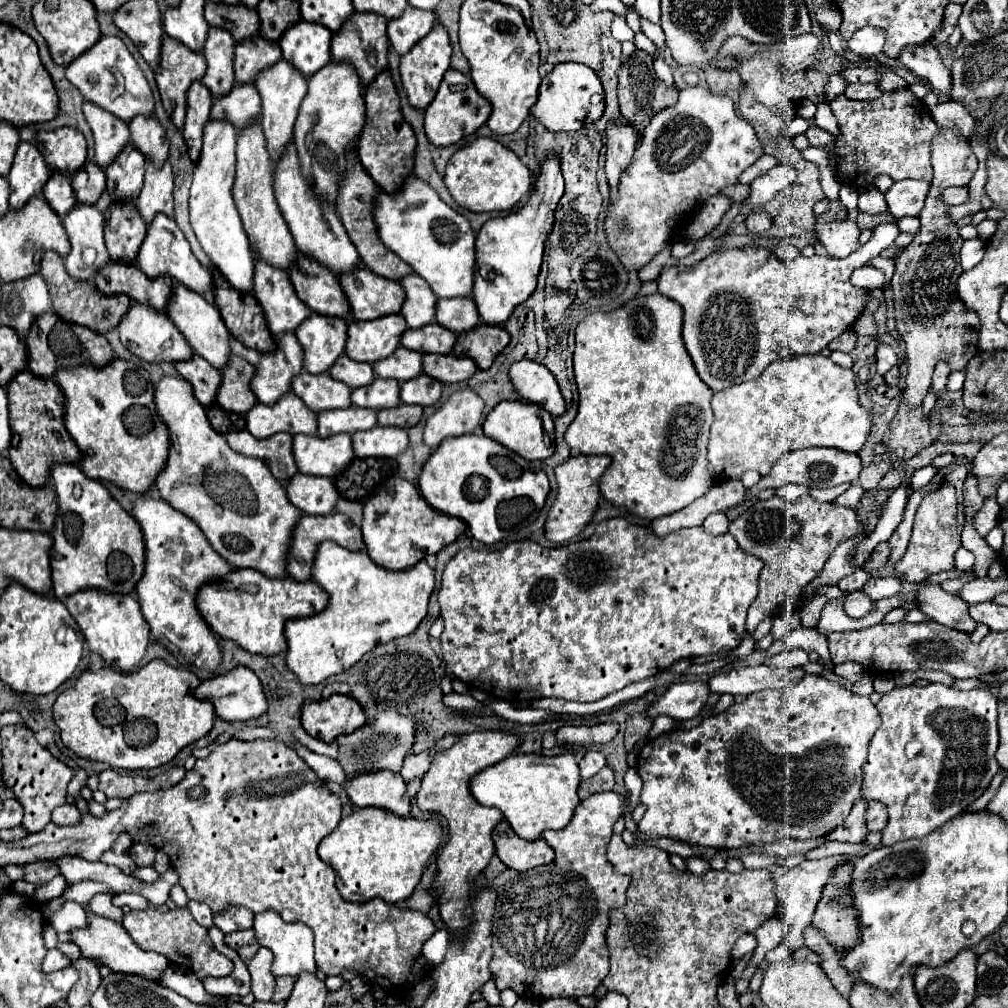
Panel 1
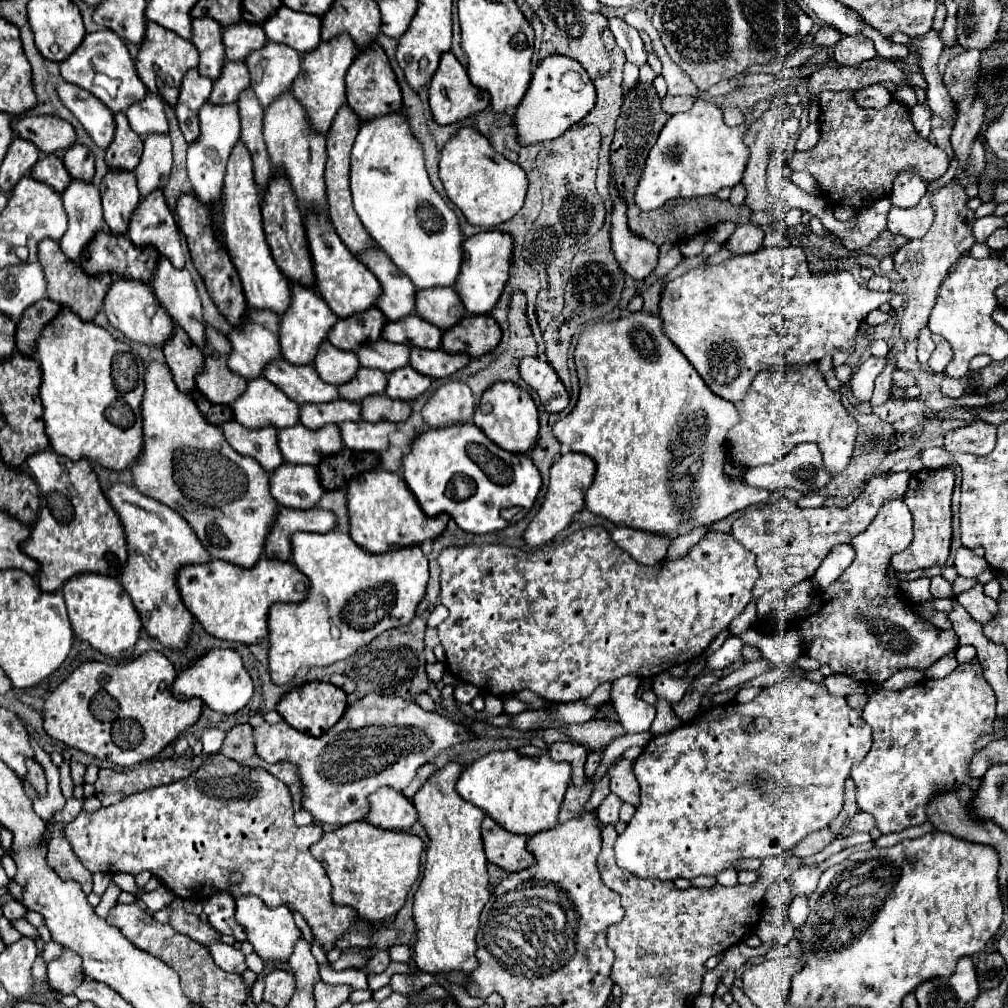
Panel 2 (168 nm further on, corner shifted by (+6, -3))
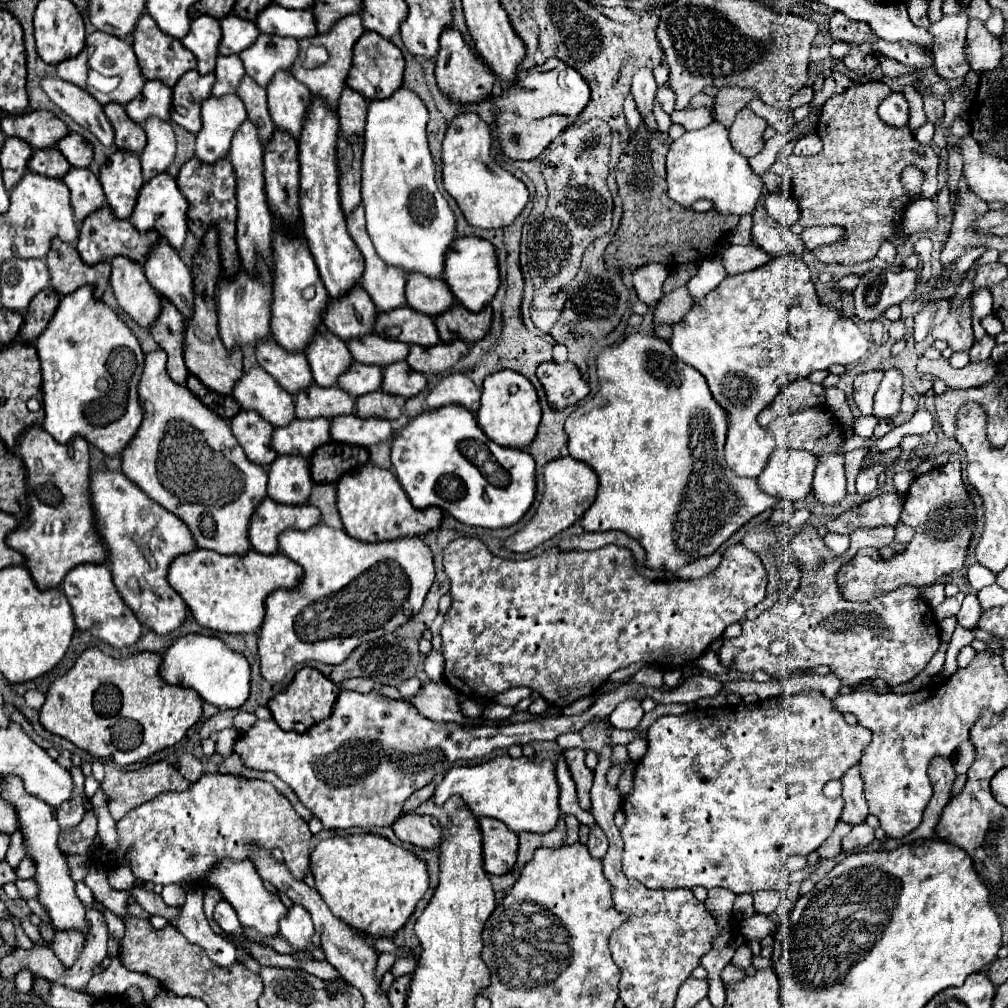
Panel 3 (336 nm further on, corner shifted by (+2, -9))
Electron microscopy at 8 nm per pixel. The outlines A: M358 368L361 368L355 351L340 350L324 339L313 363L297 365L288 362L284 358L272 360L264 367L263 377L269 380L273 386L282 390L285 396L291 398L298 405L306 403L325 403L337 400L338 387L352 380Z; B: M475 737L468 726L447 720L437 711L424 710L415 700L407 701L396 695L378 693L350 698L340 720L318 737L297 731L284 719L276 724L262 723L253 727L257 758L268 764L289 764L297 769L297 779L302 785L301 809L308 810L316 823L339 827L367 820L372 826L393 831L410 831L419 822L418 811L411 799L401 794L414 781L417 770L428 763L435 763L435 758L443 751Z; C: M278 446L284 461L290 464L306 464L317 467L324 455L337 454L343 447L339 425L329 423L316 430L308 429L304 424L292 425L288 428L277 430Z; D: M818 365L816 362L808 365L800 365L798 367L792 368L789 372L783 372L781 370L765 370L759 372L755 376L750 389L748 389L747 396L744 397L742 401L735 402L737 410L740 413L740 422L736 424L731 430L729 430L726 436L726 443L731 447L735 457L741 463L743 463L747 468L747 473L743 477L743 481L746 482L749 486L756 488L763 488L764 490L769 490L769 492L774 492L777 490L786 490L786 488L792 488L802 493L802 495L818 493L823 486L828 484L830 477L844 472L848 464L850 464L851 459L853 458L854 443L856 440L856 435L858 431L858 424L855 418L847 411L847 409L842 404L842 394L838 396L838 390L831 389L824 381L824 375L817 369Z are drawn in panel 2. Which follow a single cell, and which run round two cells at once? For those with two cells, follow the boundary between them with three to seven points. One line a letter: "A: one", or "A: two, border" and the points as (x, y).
A: two, border (313, 363), (315, 372), (324, 381), (332, 383), (337, 387)
B: two, border (401, 792), (389, 786), (382, 786), (374, 791), (368, 797), (370, 809), (366, 819)
C: one
D: two, border (748, 469), (775, 461), (798, 443), (812, 442), (819, 449), (823, 466), (832, 475)

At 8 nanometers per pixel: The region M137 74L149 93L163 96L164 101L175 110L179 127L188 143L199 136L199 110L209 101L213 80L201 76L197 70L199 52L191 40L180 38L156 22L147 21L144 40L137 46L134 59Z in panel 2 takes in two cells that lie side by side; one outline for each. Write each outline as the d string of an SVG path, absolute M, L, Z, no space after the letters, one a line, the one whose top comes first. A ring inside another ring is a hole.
M147 21L144 40L137 46L137 56L134 59L137 74L149 93L163 96L170 107L178 103L180 86L184 74L192 68L197 68L199 52L191 40L180 38L174 32L167 30L156 22Z
M197 68L184 74L179 90L178 103L174 105L179 127L188 143L199 136L199 110L209 101L213 80L201 76Z

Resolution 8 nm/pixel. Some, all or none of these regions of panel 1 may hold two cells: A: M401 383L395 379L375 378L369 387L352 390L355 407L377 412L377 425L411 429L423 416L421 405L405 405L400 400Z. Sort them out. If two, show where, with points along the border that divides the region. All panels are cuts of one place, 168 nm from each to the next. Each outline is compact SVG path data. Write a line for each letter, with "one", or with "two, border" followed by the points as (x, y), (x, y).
A: two, border (401, 402), (396, 406), (381, 409), (377, 412)

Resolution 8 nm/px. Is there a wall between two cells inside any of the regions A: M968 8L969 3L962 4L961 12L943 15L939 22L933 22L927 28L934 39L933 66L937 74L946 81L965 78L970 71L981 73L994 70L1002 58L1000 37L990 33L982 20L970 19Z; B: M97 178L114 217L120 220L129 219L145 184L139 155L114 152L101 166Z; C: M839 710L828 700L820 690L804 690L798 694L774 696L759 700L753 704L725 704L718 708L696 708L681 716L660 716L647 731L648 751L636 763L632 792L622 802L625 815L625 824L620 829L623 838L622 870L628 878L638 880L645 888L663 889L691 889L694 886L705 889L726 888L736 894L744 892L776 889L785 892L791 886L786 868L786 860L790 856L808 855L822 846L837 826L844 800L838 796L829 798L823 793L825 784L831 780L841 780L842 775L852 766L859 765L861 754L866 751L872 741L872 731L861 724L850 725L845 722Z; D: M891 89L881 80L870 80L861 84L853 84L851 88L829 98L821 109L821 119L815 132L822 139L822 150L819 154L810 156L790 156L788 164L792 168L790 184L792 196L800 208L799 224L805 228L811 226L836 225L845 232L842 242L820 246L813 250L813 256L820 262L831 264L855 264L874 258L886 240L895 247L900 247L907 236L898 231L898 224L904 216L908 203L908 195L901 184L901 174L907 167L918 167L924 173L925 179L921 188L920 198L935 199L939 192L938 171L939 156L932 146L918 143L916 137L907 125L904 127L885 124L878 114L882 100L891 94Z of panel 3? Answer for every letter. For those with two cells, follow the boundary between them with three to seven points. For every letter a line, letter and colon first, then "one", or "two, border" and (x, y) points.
A: two, border (970, 19), (966, 28), (964, 54), (971, 70)
B: one
C: one
D: one

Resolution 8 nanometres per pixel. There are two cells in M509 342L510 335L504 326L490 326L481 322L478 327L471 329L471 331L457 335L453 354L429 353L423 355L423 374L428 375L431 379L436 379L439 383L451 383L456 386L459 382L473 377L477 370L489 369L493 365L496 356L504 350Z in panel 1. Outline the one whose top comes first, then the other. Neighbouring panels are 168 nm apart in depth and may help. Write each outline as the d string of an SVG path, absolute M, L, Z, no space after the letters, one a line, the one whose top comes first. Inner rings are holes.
M481 322L478 327L457 335L453 355L474 360L478 370L489 369L496 356L509 344L510 335L504 326Z
M429 353L423 355L423 374L439 383L451 383L456 386L461 381L473 377L478 370L474 360L466 357L455 357L453 354L439 355Z

